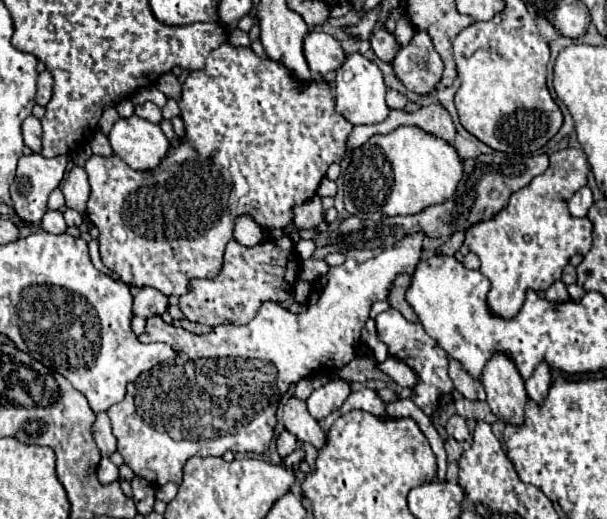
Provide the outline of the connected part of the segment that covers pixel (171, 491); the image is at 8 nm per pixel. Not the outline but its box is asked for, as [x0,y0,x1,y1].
[156,483,178,503]

